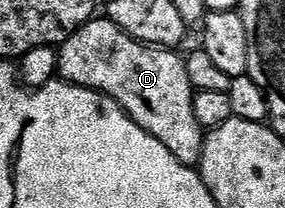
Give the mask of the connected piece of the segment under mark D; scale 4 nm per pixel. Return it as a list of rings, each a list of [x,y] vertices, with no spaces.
[[[95,16],[84,23],[67,42],[62,43],[58,50],[58,74],[71,86],[82,86],[85,90],[95,90],[97,94],[111,98],[137,126],[156,136],[156,140],[160,140],[160,144],[164,144],[164,148],[168,148],[168,152],[172,152],[180,164],[197,167],[201,163],[204,131],[196,120],[196,112],[192,112],[196,91],[189,82],[181,53],[163,50],[160,46],[146,46],[125,34],[109,18]]]

